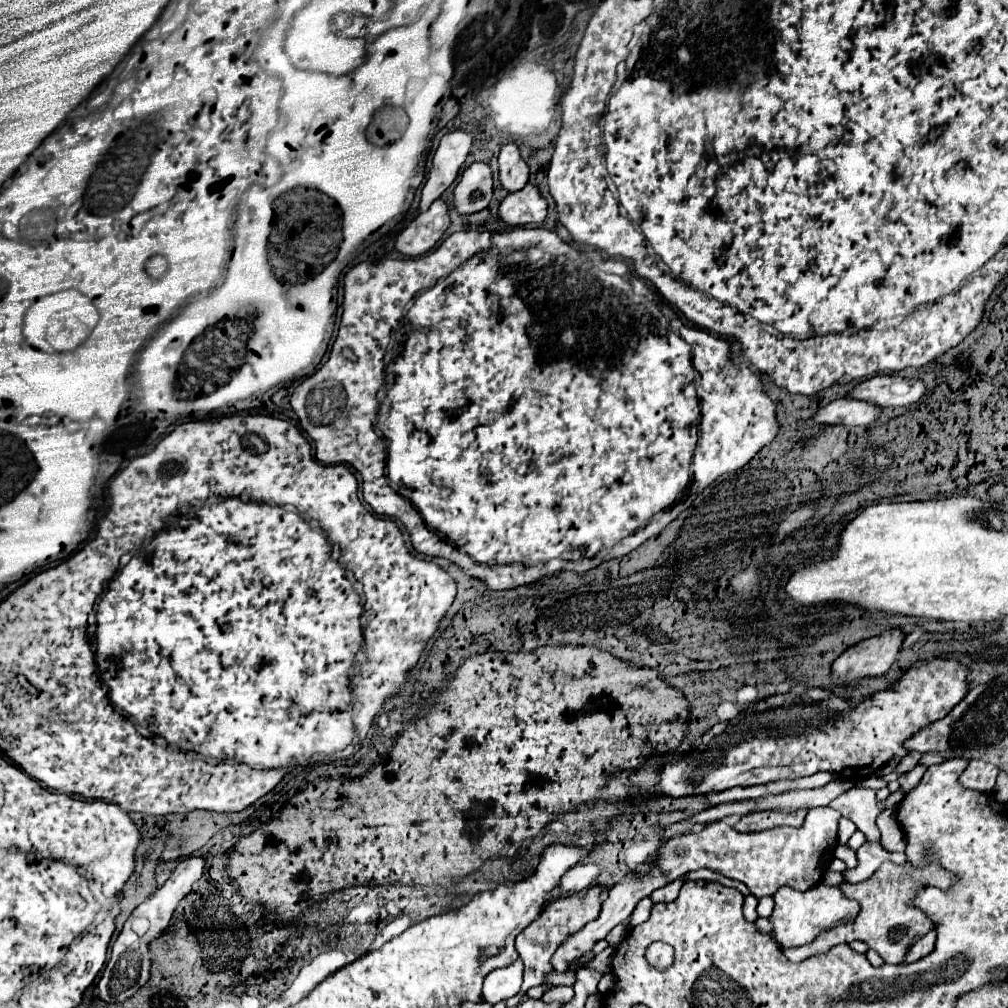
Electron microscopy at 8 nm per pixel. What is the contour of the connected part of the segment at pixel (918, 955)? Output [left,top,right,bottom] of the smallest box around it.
[904,931,936,963]

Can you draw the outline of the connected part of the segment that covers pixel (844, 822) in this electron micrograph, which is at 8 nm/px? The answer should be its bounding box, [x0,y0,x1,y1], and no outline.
[838,817,856,845]

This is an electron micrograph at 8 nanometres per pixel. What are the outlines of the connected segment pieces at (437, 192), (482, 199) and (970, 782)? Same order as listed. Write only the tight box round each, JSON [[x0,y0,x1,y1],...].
[[420,129,472,211],[454,163,492,213],[962,759,996,791]]

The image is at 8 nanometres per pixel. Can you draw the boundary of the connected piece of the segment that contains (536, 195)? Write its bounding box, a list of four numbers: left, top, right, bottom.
[500,183,548,227]

